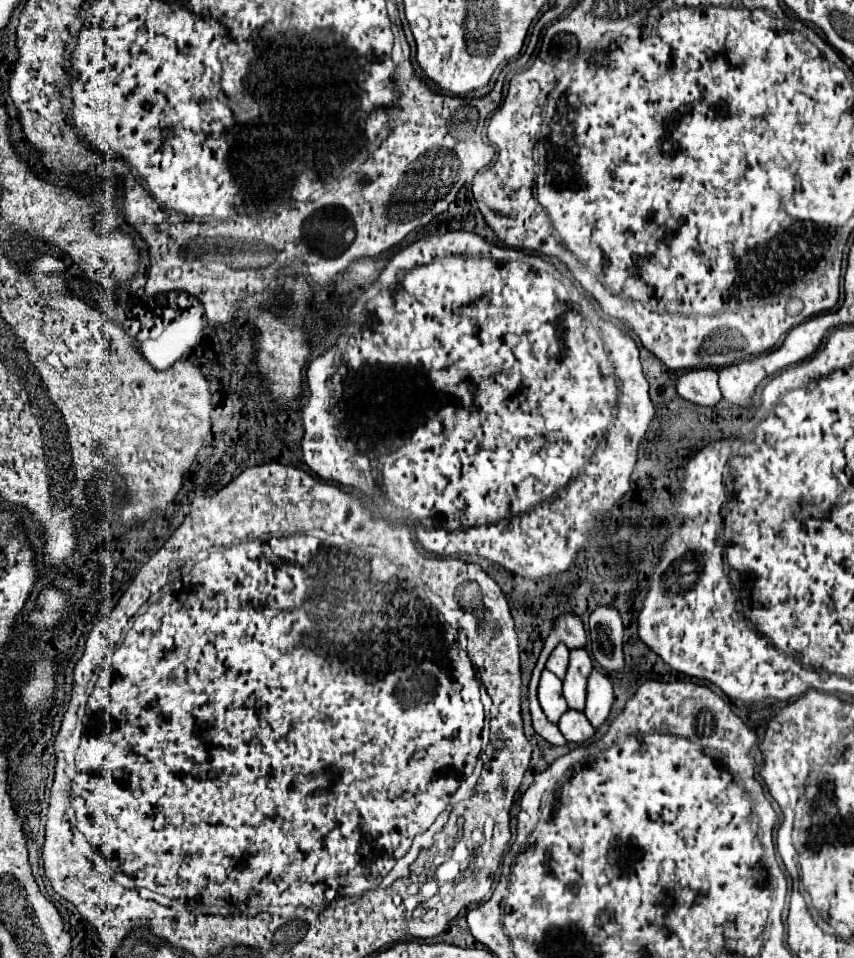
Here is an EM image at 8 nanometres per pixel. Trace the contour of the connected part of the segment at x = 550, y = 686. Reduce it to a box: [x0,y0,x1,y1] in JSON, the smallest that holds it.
[538,669,568,723]

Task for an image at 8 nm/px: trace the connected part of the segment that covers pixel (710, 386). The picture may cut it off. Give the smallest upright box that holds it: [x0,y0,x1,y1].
[676,369,722,407]

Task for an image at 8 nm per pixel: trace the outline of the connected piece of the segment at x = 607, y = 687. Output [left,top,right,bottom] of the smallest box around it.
[584,667,614,727]

